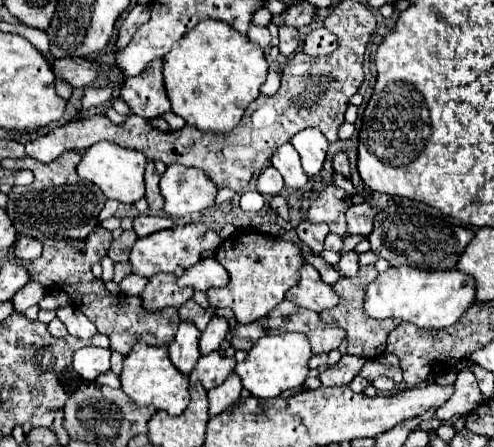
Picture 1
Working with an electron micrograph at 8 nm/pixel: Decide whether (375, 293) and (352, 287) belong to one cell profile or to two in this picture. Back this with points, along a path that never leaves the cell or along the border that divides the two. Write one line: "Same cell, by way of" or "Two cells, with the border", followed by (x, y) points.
Two cells, with the border (377, 273), (376, 280), (374, 280), (366, 288), (364, 310), (370, 318), (393, 318), (400, 319), (401, 321)

